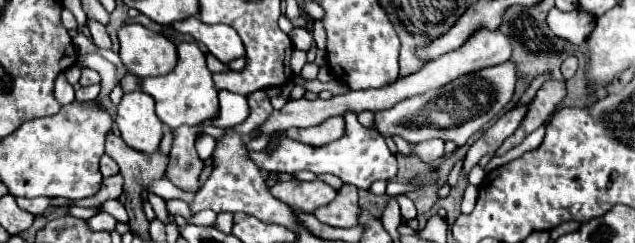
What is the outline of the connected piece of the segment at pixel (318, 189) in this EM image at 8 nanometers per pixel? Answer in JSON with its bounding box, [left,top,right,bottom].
[270,180,336,214]

